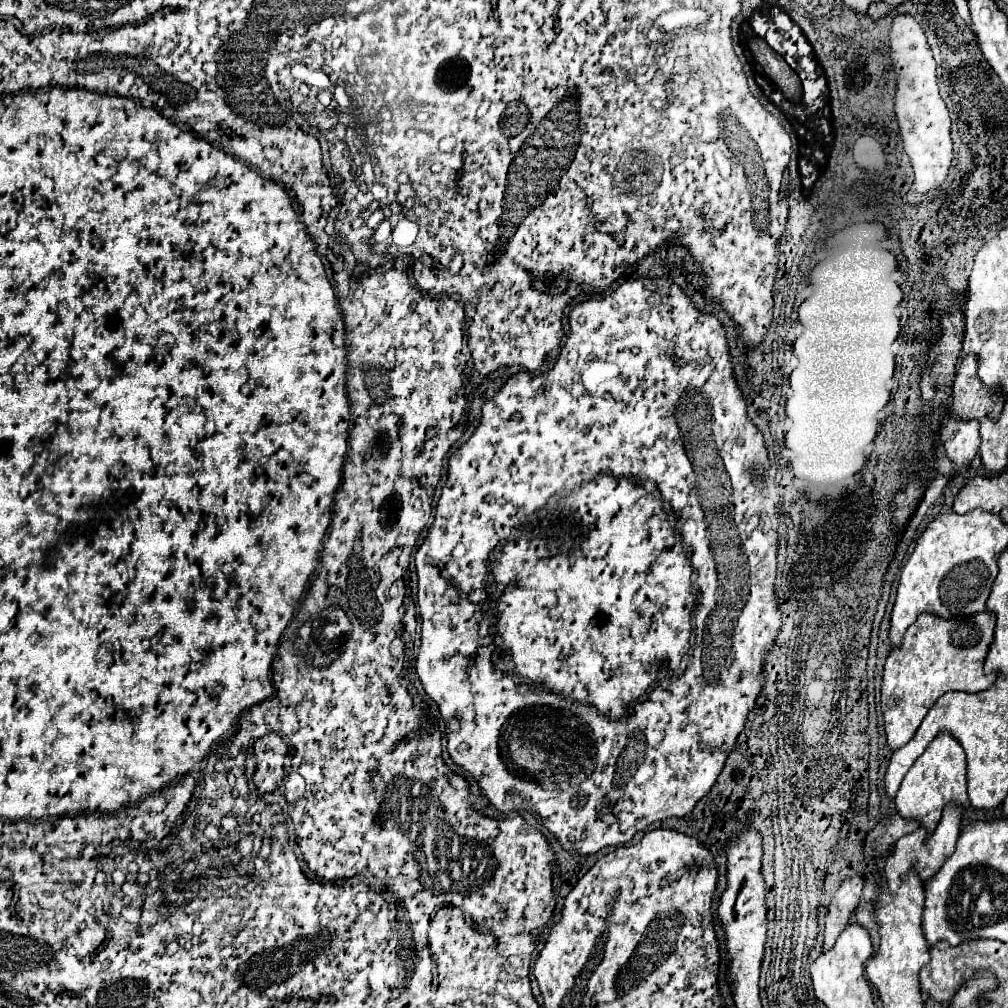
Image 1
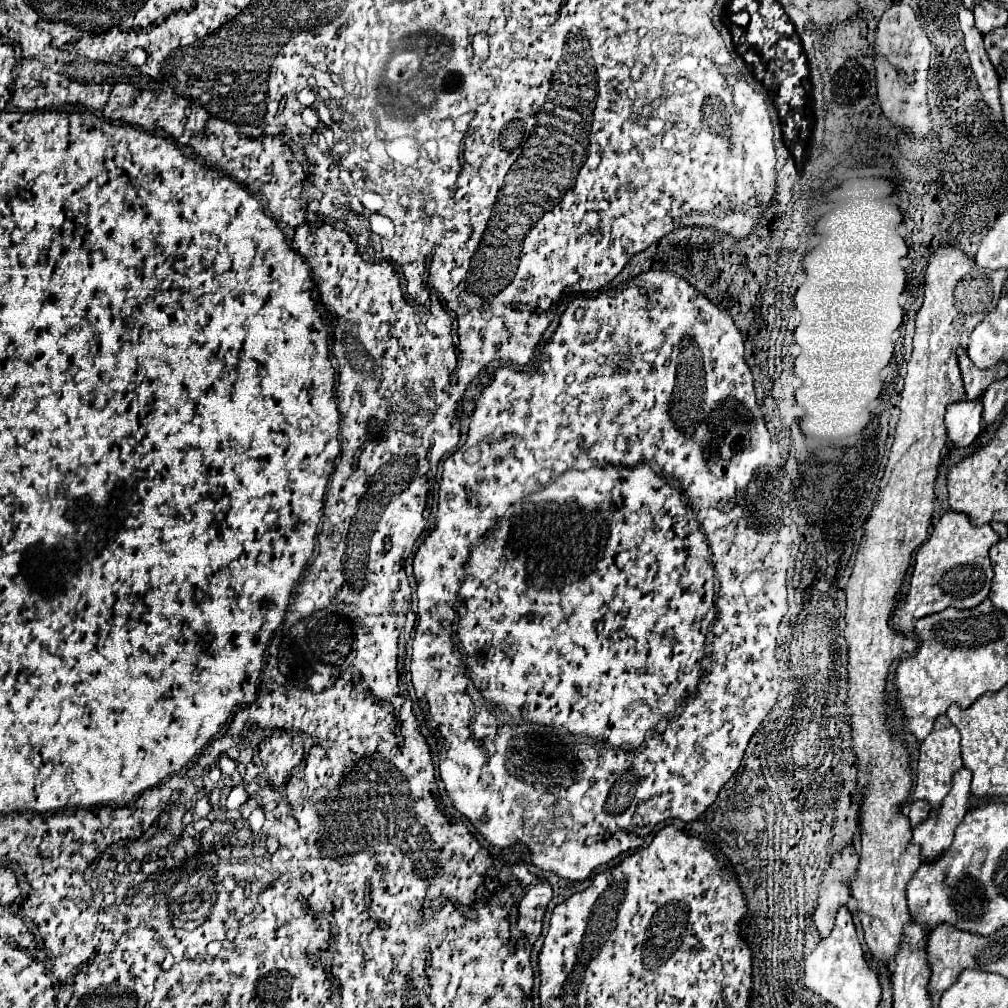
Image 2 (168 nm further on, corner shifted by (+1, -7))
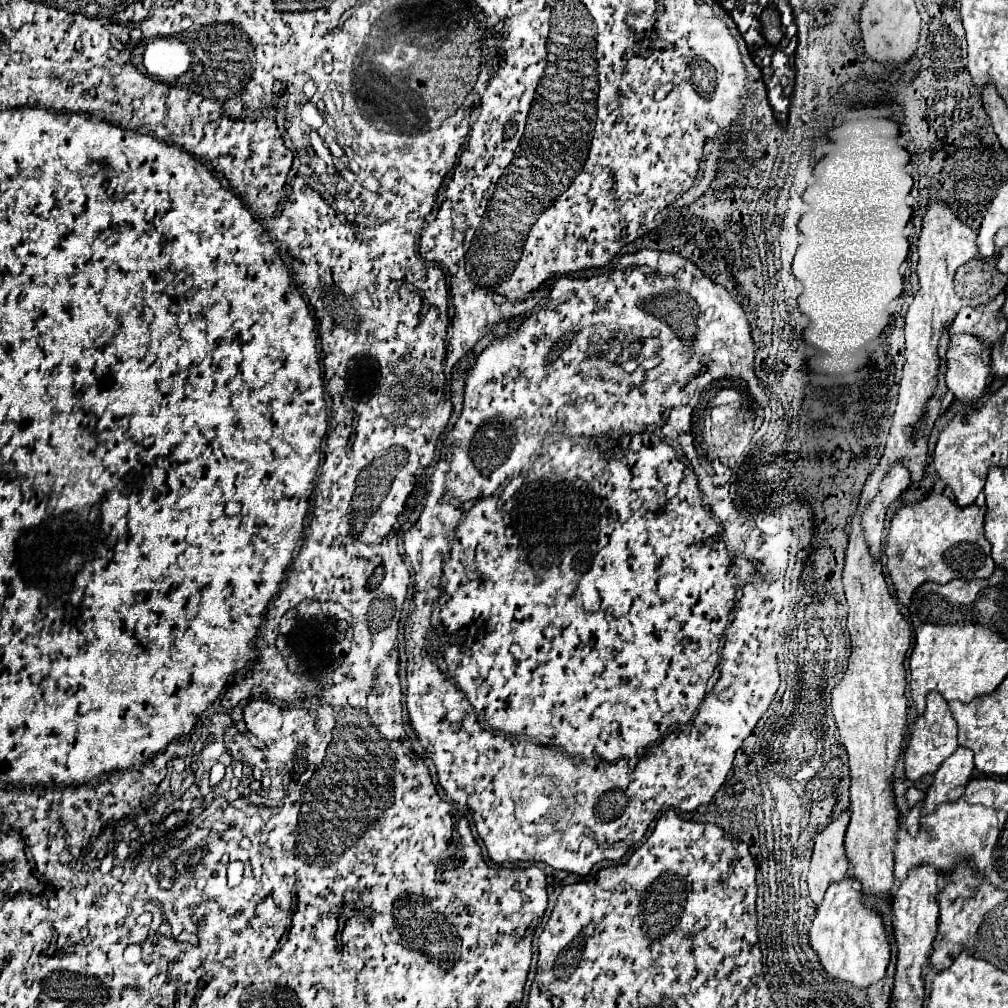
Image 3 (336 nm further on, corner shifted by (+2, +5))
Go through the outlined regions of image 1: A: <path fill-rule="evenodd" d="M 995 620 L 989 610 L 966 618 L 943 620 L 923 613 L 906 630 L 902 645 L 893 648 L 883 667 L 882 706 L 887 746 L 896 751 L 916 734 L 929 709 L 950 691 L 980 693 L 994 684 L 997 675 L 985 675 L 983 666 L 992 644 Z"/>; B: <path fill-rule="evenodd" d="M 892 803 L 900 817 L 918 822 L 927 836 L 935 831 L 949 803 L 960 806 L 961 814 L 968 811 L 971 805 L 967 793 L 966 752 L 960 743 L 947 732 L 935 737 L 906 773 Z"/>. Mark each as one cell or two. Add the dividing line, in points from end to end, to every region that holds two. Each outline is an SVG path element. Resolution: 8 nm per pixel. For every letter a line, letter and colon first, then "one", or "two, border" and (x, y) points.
A: one
B: one

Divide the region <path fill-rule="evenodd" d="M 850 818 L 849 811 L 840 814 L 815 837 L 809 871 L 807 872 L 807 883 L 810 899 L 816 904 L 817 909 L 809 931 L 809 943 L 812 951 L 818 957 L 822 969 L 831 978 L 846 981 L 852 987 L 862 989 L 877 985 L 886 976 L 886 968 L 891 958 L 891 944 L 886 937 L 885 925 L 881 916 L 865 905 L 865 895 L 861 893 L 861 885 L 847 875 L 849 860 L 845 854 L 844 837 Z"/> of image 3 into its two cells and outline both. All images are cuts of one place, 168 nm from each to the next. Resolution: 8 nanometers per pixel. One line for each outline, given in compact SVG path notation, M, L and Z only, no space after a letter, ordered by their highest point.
M849 811L840 814L840 816L835 817L826 828L819 831L818 836L815 837L809 871L807 872L807 883L810 899L816 904L816 907L822 904L829 884L840 882L840 880L844 879L847 875L849 860L845 854L844 837L850 818Z
M849 875L840 882L829 884L809 931L810 947L822 969L831 978L861 989L877 985L884 979L891 958L891 944L886 937L883 920L865 905L864 898L861 885Z

